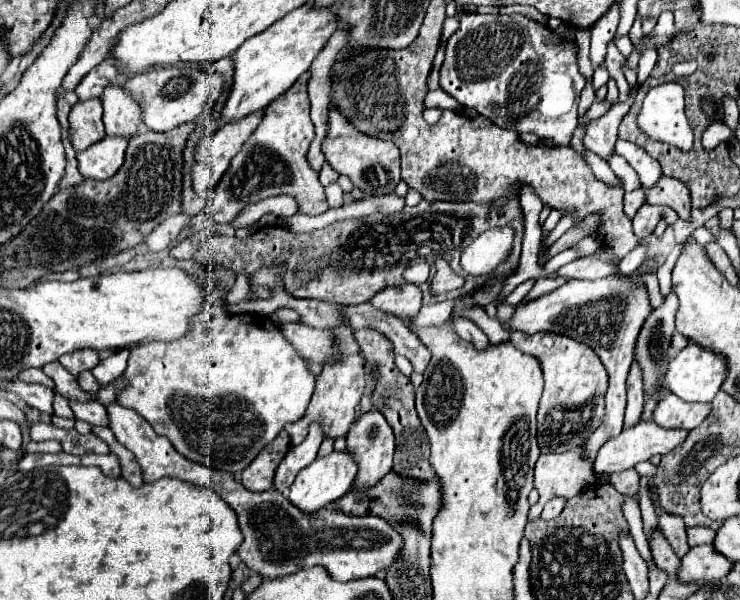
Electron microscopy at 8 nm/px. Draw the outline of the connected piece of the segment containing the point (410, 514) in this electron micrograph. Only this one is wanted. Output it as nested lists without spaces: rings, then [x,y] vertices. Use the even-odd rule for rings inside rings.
[[[393,471],[389,475],[385,475],[381,479],[381,483],[377,487],[373,487],[371,491],[365,493],[357,493],[357,495],[345,495],[337,501],[337,507],[347,513],[347,515],[377,515],[383,519],[395,519],[395,521],[419,521],[419,527],[423,531],[431,531],[431,521],[437,515],[439,507],[441,507],[441,489],[437,479],[431,483],[415,483],[411,479],[403,479],[399,475],[395,475]]]

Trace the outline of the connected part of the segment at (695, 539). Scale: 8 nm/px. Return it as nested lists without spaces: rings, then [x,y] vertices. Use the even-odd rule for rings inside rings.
[[[691,527],[691,529],[687,529],[687,543],[691,547],[713,543],[713,539],[715,539],[713,529],[707,529],[707,527]]]

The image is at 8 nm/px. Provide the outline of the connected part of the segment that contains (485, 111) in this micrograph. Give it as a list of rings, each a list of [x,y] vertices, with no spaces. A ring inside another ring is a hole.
[[[457,13],[459,29],[447,41],[441,89],[447,91],[459,105],[475,109],[479,115],[503,129],[515,129],[517,133],[537,133],[543,139],[551,139],[555,145],[569,145],[573,129],[577,127],[577,103],[579,93],[585,87],[585,77],[577,69],[577,43],[553,43],[551,31],[523,15],[479,15]]]

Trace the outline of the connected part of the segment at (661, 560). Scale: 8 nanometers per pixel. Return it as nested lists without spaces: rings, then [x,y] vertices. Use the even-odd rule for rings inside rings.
[[[659,527],[653,529],[653,537],[649,539],[649,547],[651,547],[651,555],[653,561],[659,569],[665,569],[669,573],[669,577],[675,577],[675,571],[679,567],[679,557],[675,555],[675,551],[671,551],[671,545],[667,543],[667,539],[663,539],[663,533],[659,531]]]

